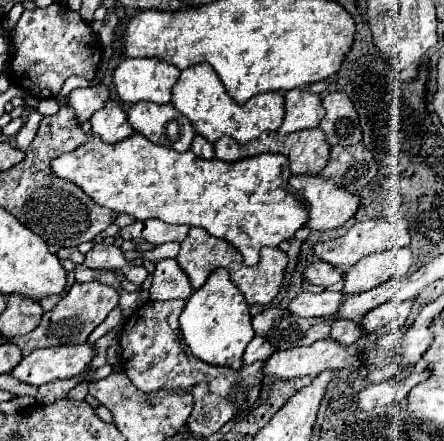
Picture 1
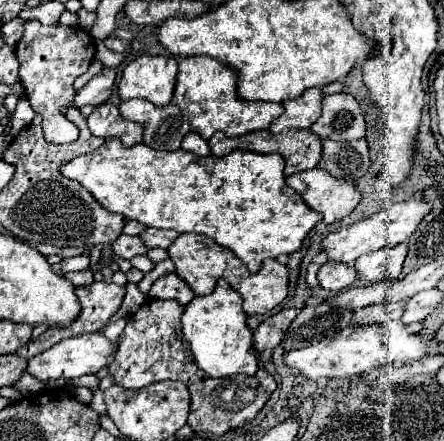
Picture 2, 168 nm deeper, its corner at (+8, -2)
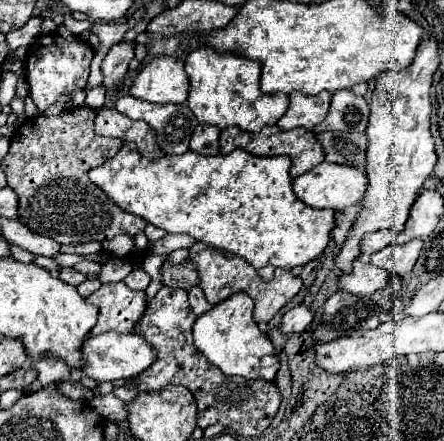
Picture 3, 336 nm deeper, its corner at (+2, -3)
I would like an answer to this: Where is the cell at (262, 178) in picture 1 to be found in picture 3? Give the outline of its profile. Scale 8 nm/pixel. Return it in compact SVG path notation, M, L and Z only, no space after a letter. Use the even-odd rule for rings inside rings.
M126 142L120 152L106 160L102 166L88 172L90 180L102 188L122 210L144 218L148 224L158 226L170 234L188 234L198 242L222 248L244 258L256 268L262 280L270 280L276 268L292 270L318 258L330 242L330 232L336 226L334 210L316 210L296 198L290 180L290 158L258 158L244 150L230 154L200 156L192 150L180 156L164 156L160 160L148 160L138 152L136 144Z

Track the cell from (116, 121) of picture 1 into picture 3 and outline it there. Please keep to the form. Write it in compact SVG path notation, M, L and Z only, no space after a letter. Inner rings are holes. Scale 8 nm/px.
M104 108L98 112L94 120L94 132L98 136L110 136L110 138L124 138L126 130L130 130L132 120L128 116L122 116L114 108Z

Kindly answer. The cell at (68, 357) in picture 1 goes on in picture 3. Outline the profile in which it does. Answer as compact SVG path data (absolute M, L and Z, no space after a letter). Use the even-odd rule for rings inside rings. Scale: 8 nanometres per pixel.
M106 332L100 336L92 336L90 340L84 342L82 354L86 360L86 366L82 368L82 372L98 382L114 382L120 378L136 376L144 372L146 368L150 368L150 364L156 360L156 350L142 336L118 334L118 332Z

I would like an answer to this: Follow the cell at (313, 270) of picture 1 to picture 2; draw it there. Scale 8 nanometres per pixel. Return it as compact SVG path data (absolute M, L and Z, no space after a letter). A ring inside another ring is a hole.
M328 261L320 267L318 281L324 289L328 289L328 291L334 289L332 293L340 293L356 281L356 271L354 271L354 267L348 267L344 263Z

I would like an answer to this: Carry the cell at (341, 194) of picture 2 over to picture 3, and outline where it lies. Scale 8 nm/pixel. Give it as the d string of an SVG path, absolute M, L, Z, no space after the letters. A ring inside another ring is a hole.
M330 162L318 164L316 168L294 178L292 182L294 182L294 192L302 202L306 202L312 208L332 208L332 210L344 210L346 206L358 204L368 188L368 178L360 168L330 164Z

